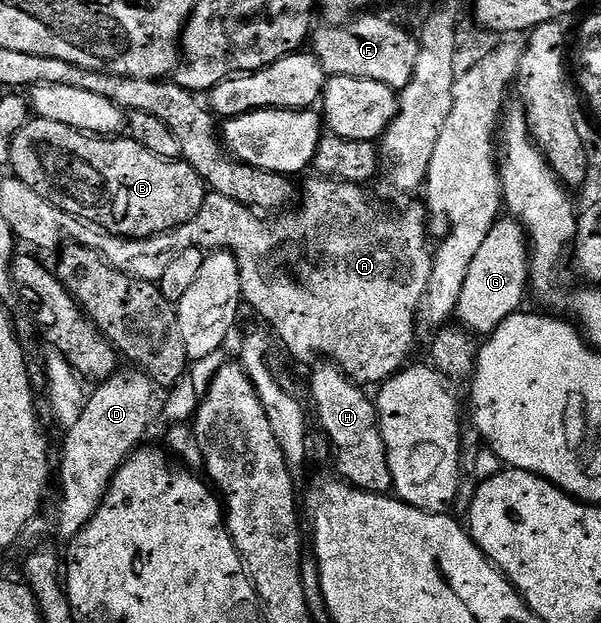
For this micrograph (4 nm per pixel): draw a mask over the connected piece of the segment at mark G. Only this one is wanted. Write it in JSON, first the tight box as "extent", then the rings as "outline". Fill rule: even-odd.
{"extent":[455,219,530,335],"outline":[[[501,219],[486,235],[482,247],[470,262],[470,271],[466,271],[466,283],[462,283],[462,295],[458,299],[455,316],[460,317],[459,324],[473,335],[493,333],[512,313],[521,312],[524,292],[530,289],[530,242],[523,225],[515,219]]]}

